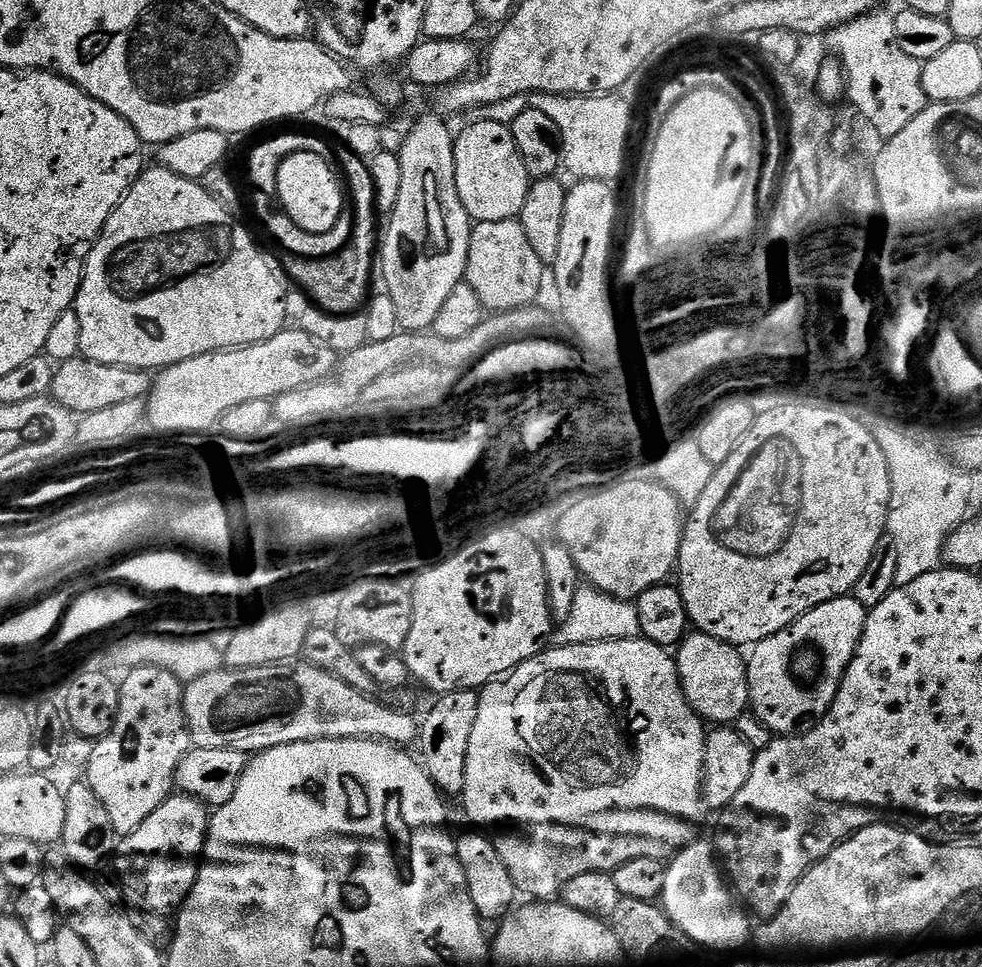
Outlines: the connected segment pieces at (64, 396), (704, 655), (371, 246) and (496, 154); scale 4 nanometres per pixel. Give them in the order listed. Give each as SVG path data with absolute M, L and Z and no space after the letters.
M79 355L59 361L52 374L50 396L70 413L87 414L98 410L110 410L110 406L132 406L135 405L135 400L143 401L152 391L153 379L153 373L142 368L106 366L102 362L94 362Z
M698 631L685 635L675 649L674 659L682 690L692 709L709 725L735 725L737 718L749 711L748 665L745 657L740 657L740 652L737 645L710 638L705 632Z
M350 212L350 215L352 217L352 233L348 239L348 244L342 246L342 250L322 258L285 255L282 260L284 273L288 276L289 281L295 287L297 284L300 287L297 289L303 295L307 296L317 308L330 313L331 316L351 316L363 309L360 307L368 300L368 287L372 284L372 268L374 272L374 265L378 260L378 228L376 232L378 212Z
M480 120L458 132L455 142L458 198L462 198L466 214L476 224L517 219L528 197L530 177L522 166L518 146L514 146L511 127L496 120Z

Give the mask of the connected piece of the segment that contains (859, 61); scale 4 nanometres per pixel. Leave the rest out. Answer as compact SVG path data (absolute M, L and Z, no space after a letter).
M873 10L867 16L833 28L827 33L828 48L844 69L846 100L860 111L860 116L880 135L887 138L902 134L906 126L930 101L924 92L924 64L910 58L894 38L893 13Z

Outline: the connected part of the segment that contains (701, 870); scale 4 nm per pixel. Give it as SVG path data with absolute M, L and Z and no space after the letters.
M693 839L692 843L685 846L681 852L676 853L671 860L667 861L666 878L662 886L659 903L670 918L670 922L674 922L676 929L688 935L701 948L705 950L740 948L748 940L749 913L738 903L737 897L734 895L721 865L718 863L713 845L709 841L707 844L706 841L700 839Z

